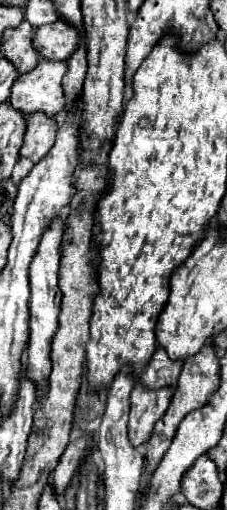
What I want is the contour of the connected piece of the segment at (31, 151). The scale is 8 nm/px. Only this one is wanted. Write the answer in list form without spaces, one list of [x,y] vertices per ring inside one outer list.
[[[44,113],[28,115],[20,157],[26,157],[32,163],[38,163],[54,145],[56,133],[58,133],[58,125],[54,117],[46,117]]]

